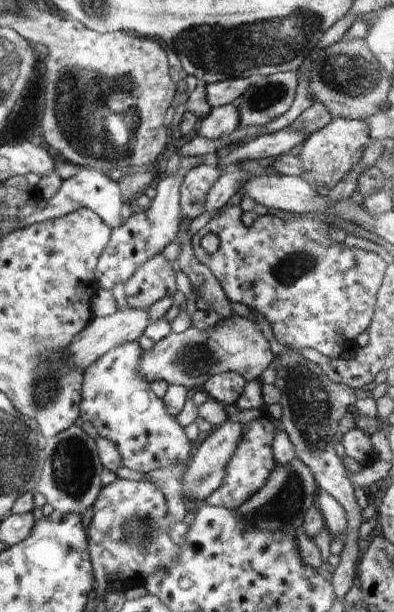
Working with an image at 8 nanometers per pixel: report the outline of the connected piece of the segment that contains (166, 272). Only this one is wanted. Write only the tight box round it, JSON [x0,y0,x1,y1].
[124,255,177,309]

